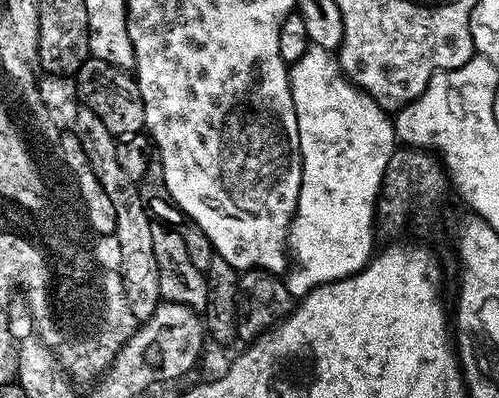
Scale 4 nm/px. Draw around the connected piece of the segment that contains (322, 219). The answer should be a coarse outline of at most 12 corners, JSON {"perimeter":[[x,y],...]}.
{"perimeter":[[333,51],[291,63],[302,184],[299,300],[373,257],[398,149],[389,111]]}

